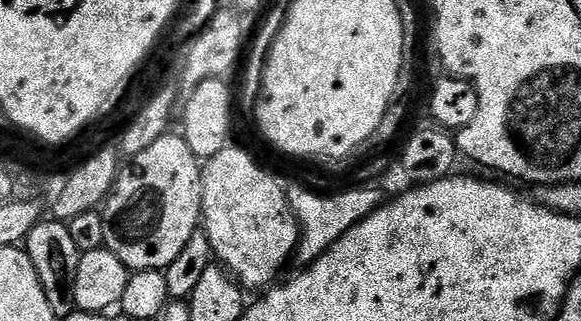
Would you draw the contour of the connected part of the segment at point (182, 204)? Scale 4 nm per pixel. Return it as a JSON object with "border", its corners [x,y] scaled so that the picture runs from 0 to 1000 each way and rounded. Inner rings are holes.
{"border":[[[289,411],[279,430],[265,436],[250,474],[227,489],[225,520],[207,539],[198,564],[198,589],[176,645],[181,698],[182,776],[193,779],[219,829],[220,844],[279,841],[286,844],[305,798],[312,798],[312,773],[325,760],[325,748],[344,713],[349,664],[349,523],[344,495],[325,461],[325,449],[306,414]]]}

